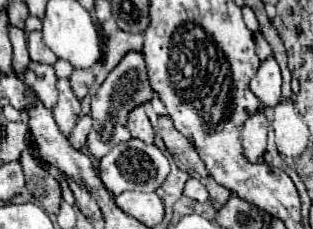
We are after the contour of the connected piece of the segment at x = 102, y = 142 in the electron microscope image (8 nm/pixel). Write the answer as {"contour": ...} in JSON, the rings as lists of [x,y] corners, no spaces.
{"contour":[[[130,50],[120,60],[120,64],[108,74],[104,84],[98,88],[98,92],[92,98],[90,114],[92,114],[94,122],[92,122],[92,130],[88,134],[88,148],[90,148],[94,158],[102,158],[106,152],[110,152],[110,148],[114,144],[120,144],[120,142],[126,142],[132,138],[128,128],[126,128],[128,114],[136,106],[146,104],[152,98],[152,94],[154,94],[154,90],[152,90],[150,80],[148,80],[148,66],[146,66],[144,54]]]}

